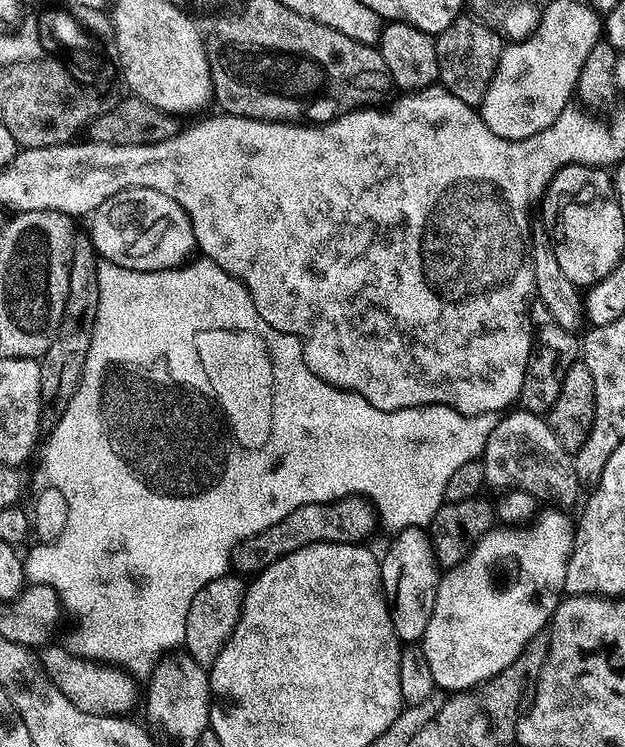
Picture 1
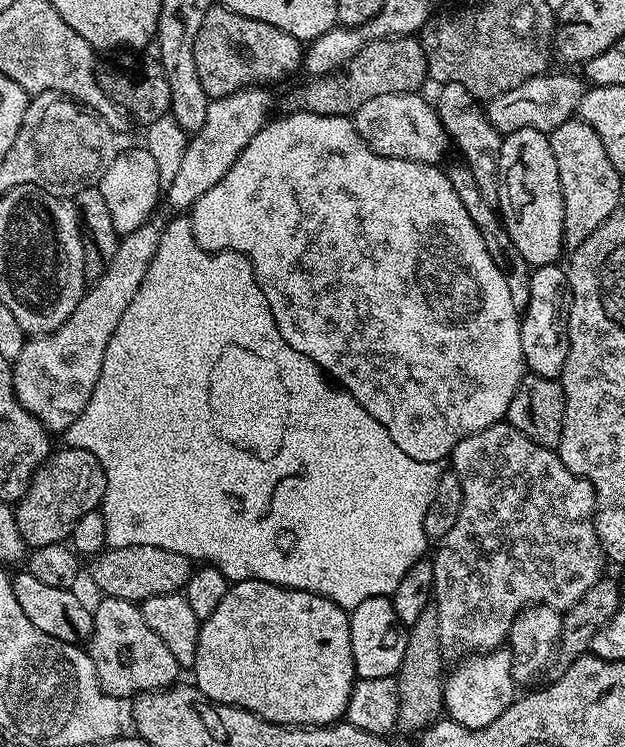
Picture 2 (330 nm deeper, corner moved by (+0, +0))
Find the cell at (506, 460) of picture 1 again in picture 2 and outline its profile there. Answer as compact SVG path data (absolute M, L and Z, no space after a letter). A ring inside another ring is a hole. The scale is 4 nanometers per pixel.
M507 422L492 424L488 428L470 434L452 452L450 457L451 471L458 474L458 482L462 482L462 511L458 513L458 522L454 522L454 530L446 534L446 538L439 541L440 548L432 560L434 570L434 603L438 610L438 630L440 642L445 649L452 648L459 654L475 654L478 652L492 652L501 647L509 639L511 624L527 605L544 604L546 607L556 608L561 614L573 608L590 590L590 586L597 584L602 578L606 559L599 548L598 536L595 534L596 491L591 483L575 476L563 465L557 453L551 448L543 448L534 443L526 434L522 434Z

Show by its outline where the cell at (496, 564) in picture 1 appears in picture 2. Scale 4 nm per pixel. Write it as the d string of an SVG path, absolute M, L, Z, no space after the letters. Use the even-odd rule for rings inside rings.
M501 646L492 652L465 655L461 660L464 661L453 672L451 669L444 681L444 710L447 719L471 728L490 726L490 722L501 716L514 699L509 649Z

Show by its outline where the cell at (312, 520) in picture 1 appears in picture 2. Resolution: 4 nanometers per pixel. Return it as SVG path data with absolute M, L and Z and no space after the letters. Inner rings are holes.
M126 546L111 548L91 561L92 580L101 588L104 596L117 596L123 600L143 602L152 596L165 596L180 592L191 579L194 564L188 557L174 550L162 550L158 546Z

